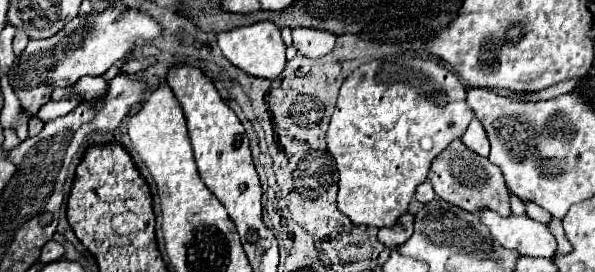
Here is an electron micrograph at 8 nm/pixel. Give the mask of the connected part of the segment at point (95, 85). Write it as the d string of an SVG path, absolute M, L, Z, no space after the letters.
M87 76L87 78L81 78L73 86L53 90L51 100L61 100L65 96L81 96L81 102L97 104L97 102L101 102L105 98L107 88L109 88L109 82L103 76Z

